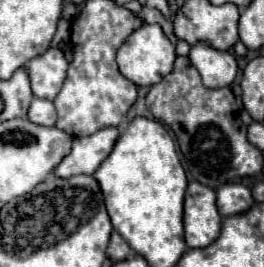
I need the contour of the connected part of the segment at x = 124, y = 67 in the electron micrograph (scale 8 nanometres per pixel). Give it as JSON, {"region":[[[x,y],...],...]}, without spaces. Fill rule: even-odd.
{"region":[[[147,23],[141,25],[127,37],[127,41],[117,51],[117,65],[121,75],[139,87],[151,87],[157,81],[161,81],[161,77],[165,77],[165,73],[173,69],[173,61],[175,61],[175,47],[163,35],[159,25],[147,25]]]}

